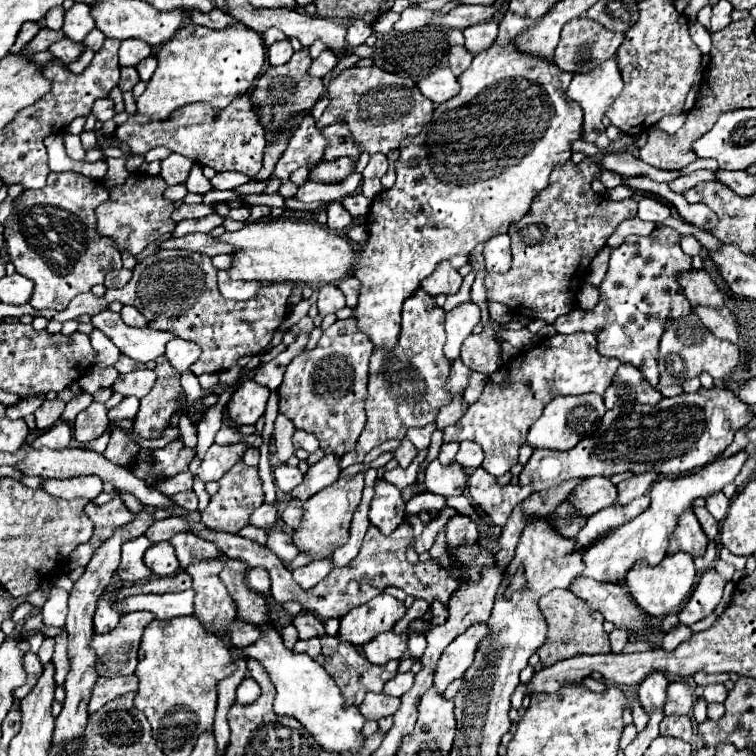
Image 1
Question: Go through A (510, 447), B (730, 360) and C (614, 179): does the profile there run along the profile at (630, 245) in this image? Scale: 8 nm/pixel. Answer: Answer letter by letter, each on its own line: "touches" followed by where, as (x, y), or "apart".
A: touches (596, 343)
B: touches (659, 343)
C: apart

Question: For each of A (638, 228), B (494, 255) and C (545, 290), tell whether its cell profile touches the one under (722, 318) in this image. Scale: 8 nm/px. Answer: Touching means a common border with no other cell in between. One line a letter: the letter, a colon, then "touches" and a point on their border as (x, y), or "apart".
A: apart
B: apart
C: apart

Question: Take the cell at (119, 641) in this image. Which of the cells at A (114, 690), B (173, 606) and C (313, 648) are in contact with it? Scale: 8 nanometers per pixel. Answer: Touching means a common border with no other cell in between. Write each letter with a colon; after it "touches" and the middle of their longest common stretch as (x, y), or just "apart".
A: touches (116, 677)
B: touches (139, 610)
C: apart

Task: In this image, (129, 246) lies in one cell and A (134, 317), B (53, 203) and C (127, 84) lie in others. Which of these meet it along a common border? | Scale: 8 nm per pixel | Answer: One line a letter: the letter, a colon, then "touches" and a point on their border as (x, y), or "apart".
A: apart
B: touches (96, 224)
C: apart

